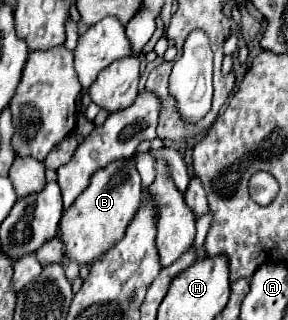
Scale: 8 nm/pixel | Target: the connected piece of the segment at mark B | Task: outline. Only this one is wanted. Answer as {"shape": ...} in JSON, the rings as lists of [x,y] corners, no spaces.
{"shape":[[[135,156],[115,160],[105,168],[97,170],[91,176],[87,190],[83,190],[83,194],[73,202],[73,206],[63,212],[59,230],[65,242],[65,256],[77,260],[79,264],[89,264],[95,258],[99,258],[103,252],[107,252],[115,242],[123,238],[127,224],[141,206],[141,200],[143,186],[141,176],[135,168]]]}

